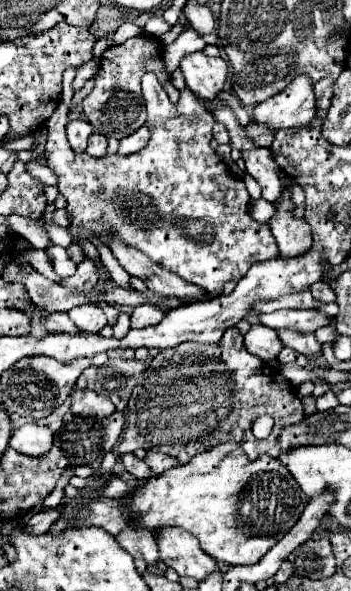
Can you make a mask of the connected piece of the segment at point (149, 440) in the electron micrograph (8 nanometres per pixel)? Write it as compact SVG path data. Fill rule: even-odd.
M232 327L216 345L200 345L198 349L160 351L142 375L142 381L132 389L126 415L128 425L118 445L118 451L136 451L142 447L146 451L162 451L174 455L180 463L188 463L196 453L208 451L210 447L226 441L240 443L248 459L258 459L260 455L278 457L280 447L276 445L276 437L280 433L280 427L302 421L304 405L296 397L296 391L290 385L290 381L280 373L280 369L274 369L256 359L252 353L248 353L248 349L244 347L244 335L236 327ZM260 415L270 415L274 419L274 431L268 439L256 439L252 435L252 423Z

